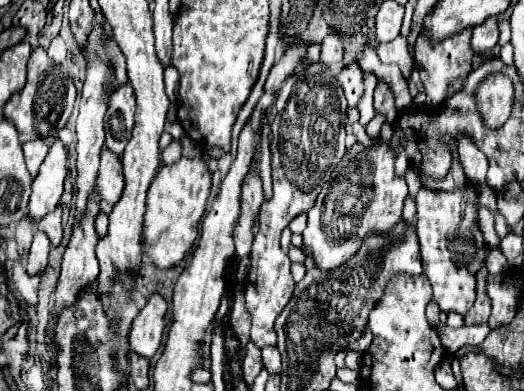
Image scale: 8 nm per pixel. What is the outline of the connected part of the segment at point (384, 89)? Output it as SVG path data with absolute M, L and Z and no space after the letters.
M378 82L376 86L376 92L374 92L374 108L378 114L384 114L386 116L386 122L394 122L396 116L398 116L398 110L394 106L394 94L390 90L390 86L386 82Z

